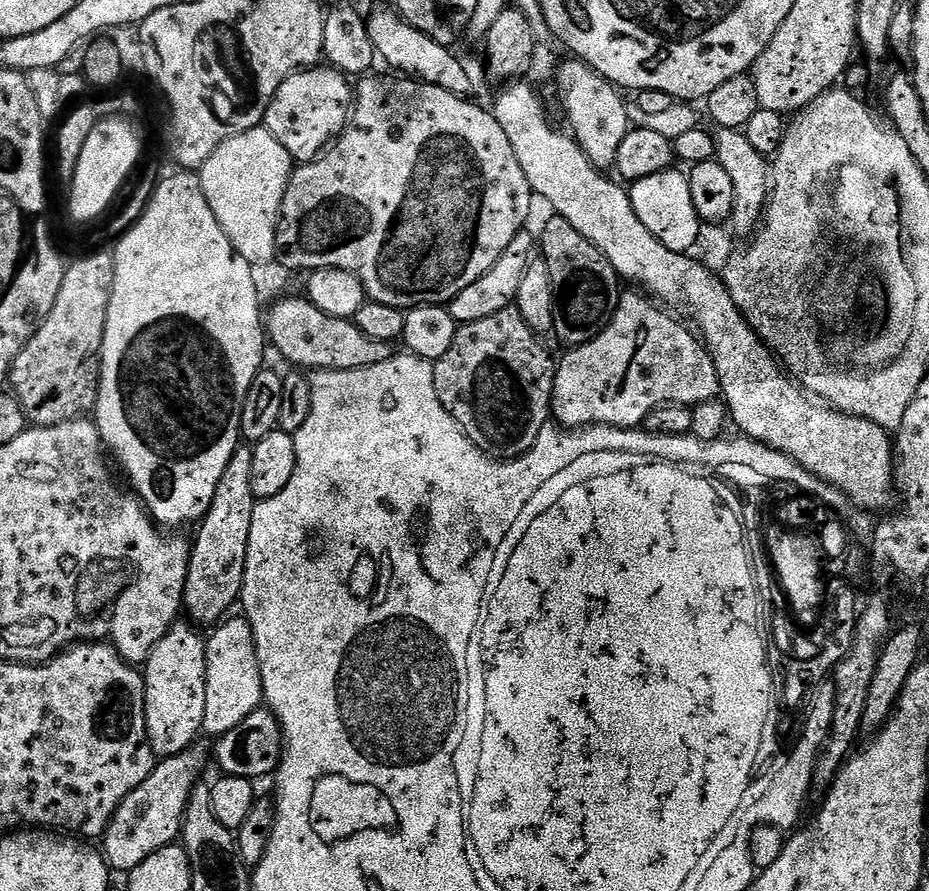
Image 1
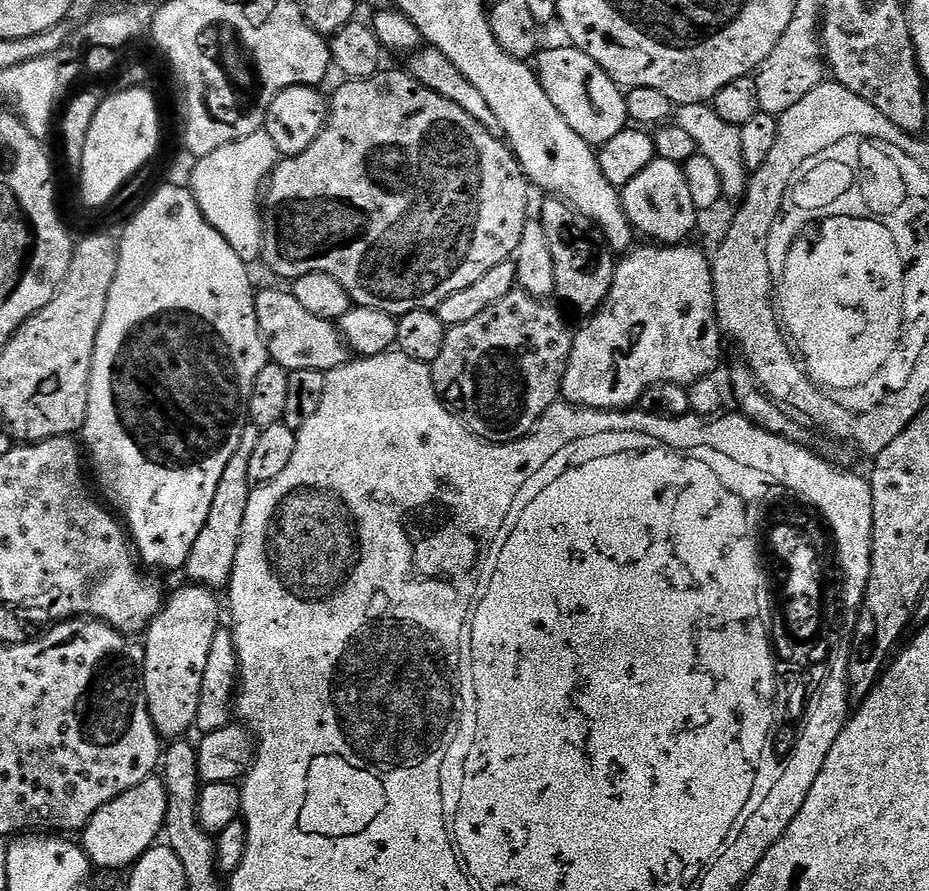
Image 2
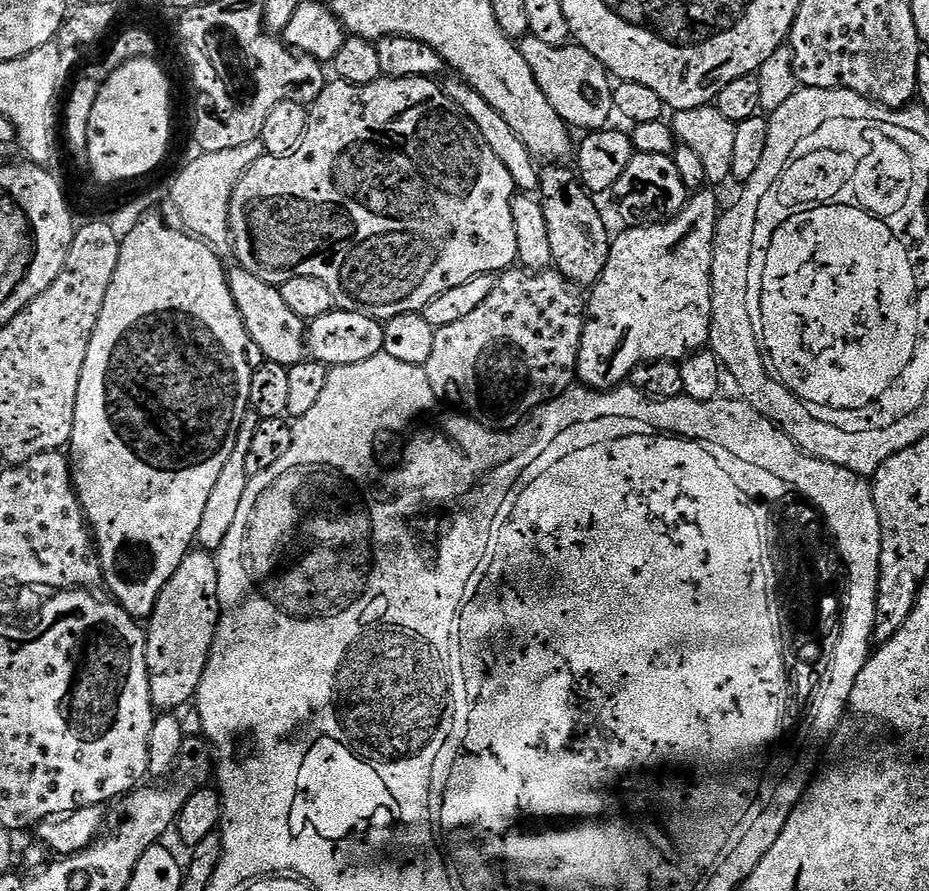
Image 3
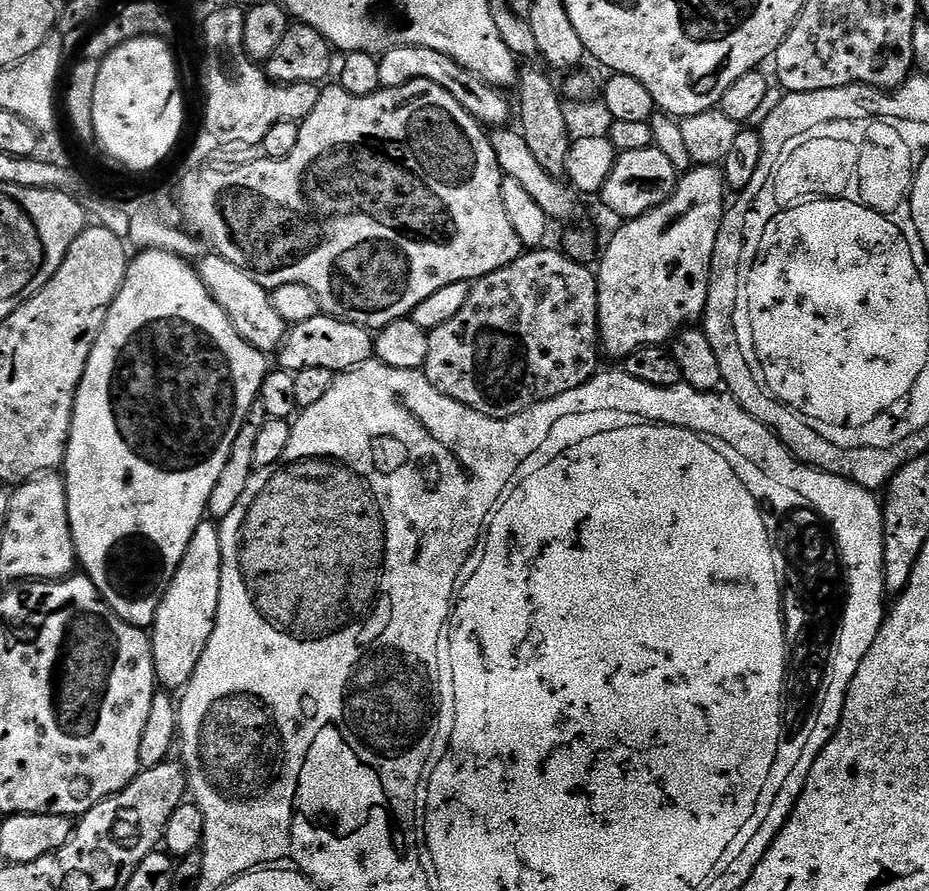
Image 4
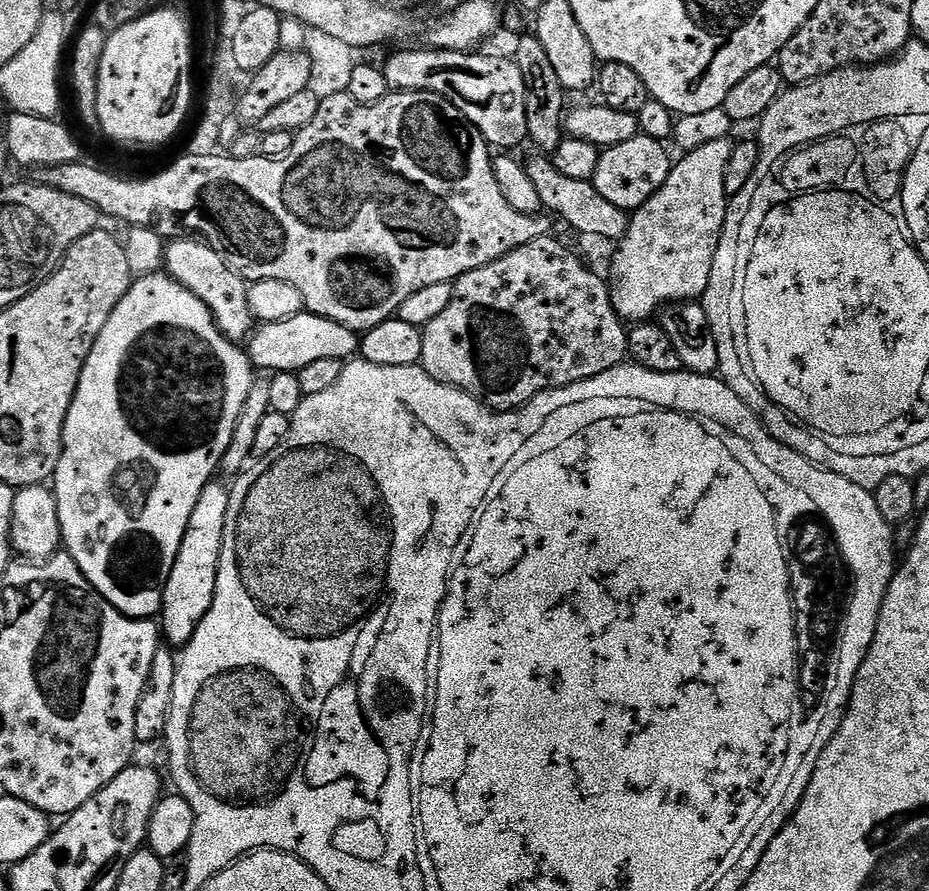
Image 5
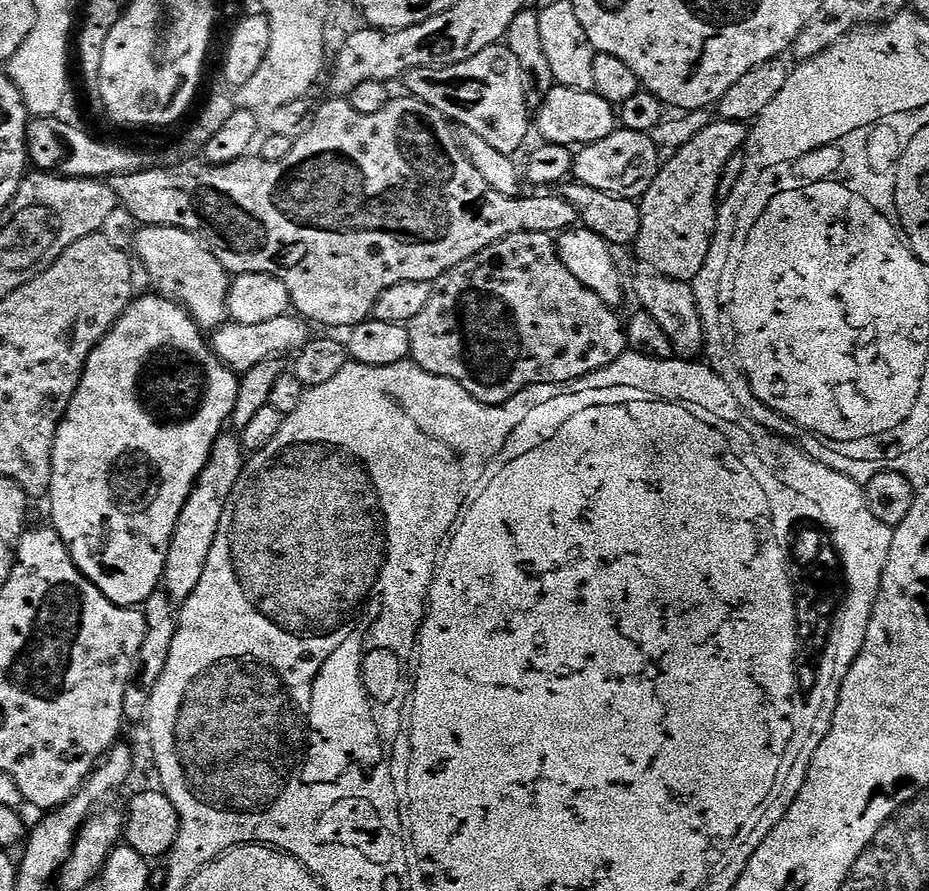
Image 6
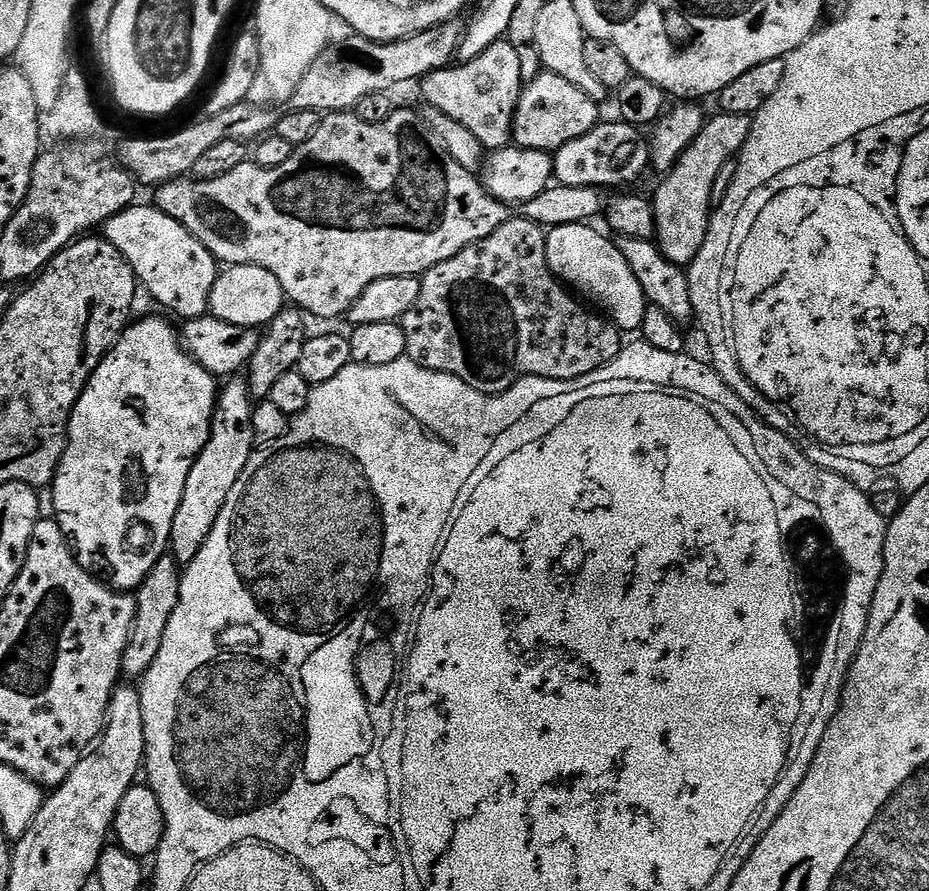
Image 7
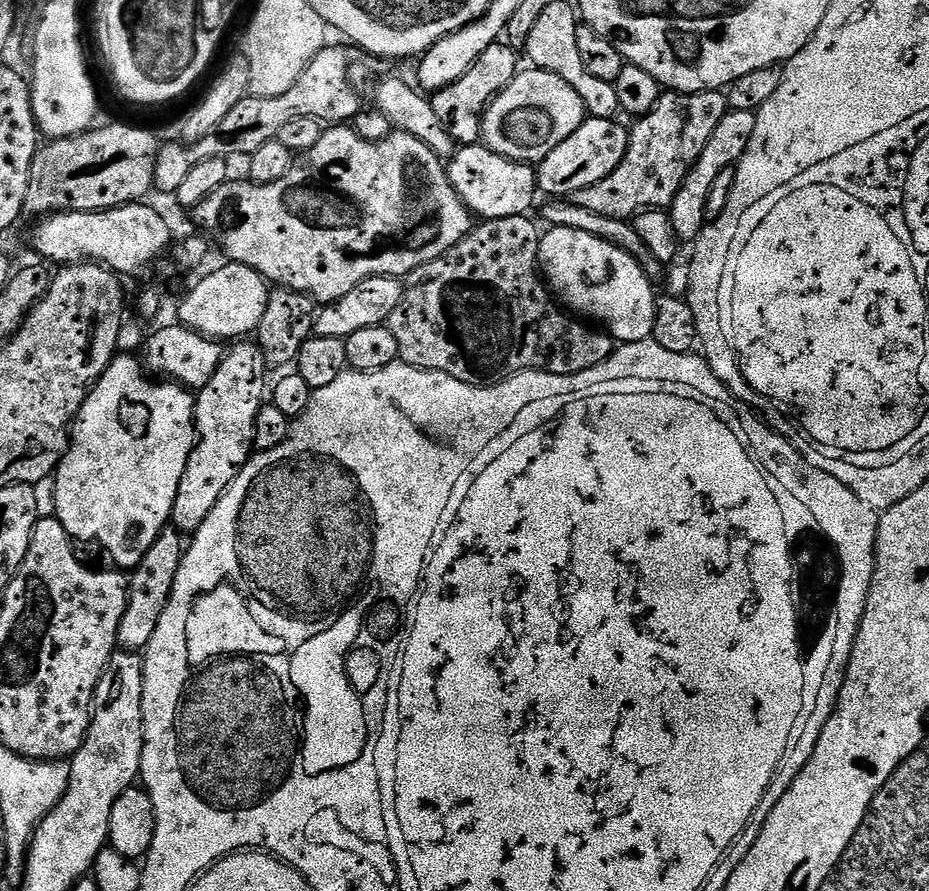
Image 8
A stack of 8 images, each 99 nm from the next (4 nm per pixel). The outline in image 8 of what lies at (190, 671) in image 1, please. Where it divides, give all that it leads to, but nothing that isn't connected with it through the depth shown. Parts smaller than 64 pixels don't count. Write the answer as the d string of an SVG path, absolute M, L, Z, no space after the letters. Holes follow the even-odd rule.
M236 342L225 351L222 362L218 370L214 370L210 382L206 382L206 386L199 389L196 396L196 445L186 462L186 474L182 474L182 482L178 482L178 498L174 498L174 510L170 521L171 527L177 532L194 534L200 529L202 522L206 522L210 510L218 506L222 494L226 494L236 475L253 455L258 410L266 400L264 372L266 373L266 365L259 344Z

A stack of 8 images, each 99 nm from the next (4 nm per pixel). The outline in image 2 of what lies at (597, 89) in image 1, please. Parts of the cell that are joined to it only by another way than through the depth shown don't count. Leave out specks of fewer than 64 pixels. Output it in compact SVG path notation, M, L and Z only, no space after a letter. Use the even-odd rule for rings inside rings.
M571 44L556 48L541 49L534 60L534 71L540 78L542 90L558 106L558 114L566 118L566 126L574 130L587 144L599 146L610 142L614 134L618 134L626 127L625 121L596 120L596 76L604 76L602 66L594 62L594 58L585 51L578 50Z

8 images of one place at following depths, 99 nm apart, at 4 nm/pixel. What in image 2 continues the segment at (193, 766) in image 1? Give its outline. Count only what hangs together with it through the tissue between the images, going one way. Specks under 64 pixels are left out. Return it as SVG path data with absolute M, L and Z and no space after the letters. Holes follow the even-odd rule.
M156 774L147 776L142 782L138 782L138 786L111 800L106 806L102 806L102 810L98 810L98 814L94 814L94 818L90 818L88 825L82 829L84 853L97 869L131 869L142 858L142 854L146 854L146 850L154 847L163 833L167 805L168 795L163 779Z

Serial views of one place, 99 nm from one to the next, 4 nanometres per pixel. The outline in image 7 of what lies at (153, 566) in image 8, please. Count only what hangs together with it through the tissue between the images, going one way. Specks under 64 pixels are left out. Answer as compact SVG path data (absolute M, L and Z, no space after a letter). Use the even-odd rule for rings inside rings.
M165 554L157 562L154 570L146 574L146 578L135 589L136 617L132 623L132 637L128 640L126 650L122 654L121 673L129 676L129 681L139 681L154 666L154 658L158 658L158 650L162 650L162 637L166 634L166 626L170 626L170 618L178 607L180 597L181 565L177 564L175 556Z

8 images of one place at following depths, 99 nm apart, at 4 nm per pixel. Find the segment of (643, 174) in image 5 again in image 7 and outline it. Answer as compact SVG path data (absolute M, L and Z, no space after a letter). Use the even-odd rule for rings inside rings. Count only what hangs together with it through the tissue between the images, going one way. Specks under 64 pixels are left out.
M623 122L597 123L582 138L574 138L555 149L556 170L554 180L566 188L620 188L632 184L650 168L650 144L639 127Z

